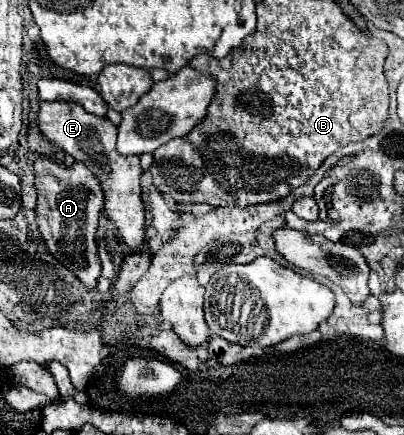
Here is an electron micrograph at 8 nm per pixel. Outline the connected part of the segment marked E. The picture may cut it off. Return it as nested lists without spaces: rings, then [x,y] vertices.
[[[40,102],[38,110],[38,128],[40,134],[58,144],[66,154],[74,156],[78,162],[86,164],[92,174],[102,182],[104,190],[104,208],[102,214],[118,228],[124,244],[138,252],[146,244],[146,210],[142,202],[140,178],[144,174],[138,156],[122,156],[116,150],[116,126],[110,120],[96,118],[86,112],[76,102]]]

